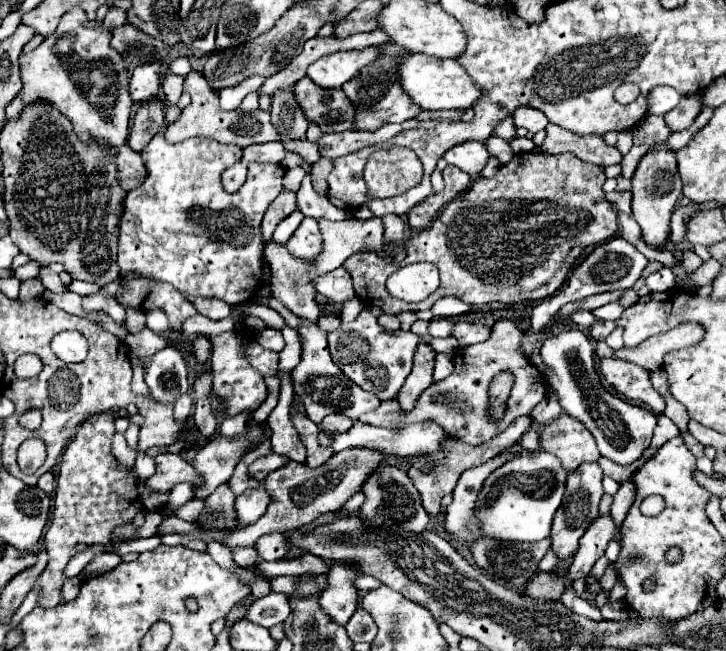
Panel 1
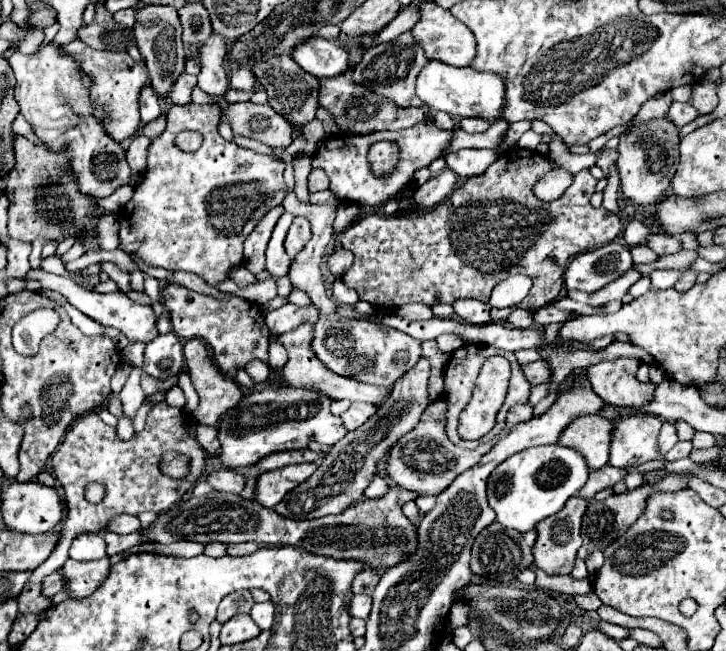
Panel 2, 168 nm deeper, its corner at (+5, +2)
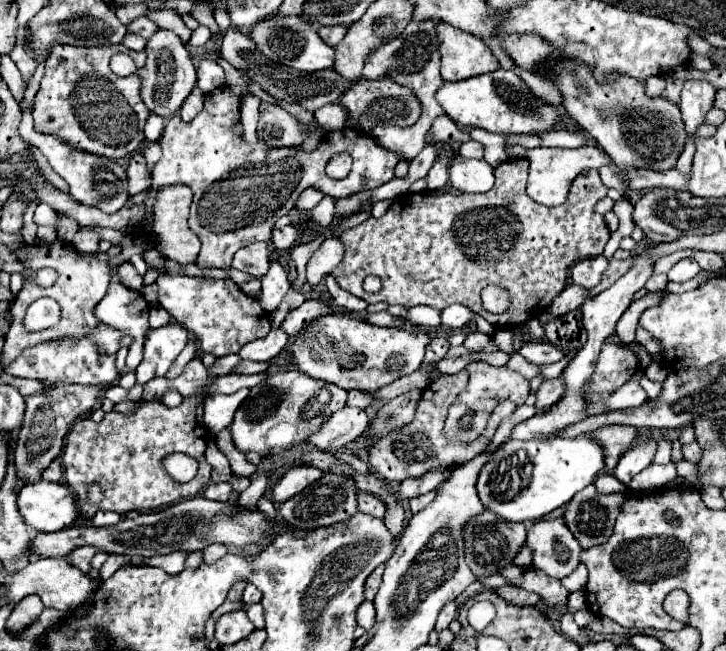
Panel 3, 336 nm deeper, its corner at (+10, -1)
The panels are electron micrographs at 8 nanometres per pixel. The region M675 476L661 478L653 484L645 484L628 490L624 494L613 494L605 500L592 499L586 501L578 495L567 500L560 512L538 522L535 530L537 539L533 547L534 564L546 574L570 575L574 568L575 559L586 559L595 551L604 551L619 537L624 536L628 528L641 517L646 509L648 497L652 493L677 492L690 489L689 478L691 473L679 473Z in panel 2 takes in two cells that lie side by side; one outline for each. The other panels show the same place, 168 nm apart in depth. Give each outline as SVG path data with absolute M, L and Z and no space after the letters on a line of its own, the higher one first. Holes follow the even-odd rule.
M679 473L675 476L667 476L661 478L653 484L645 484L635 488L635 490L628 490L624 494L613 494L608 496L605 500L592 499L588 501L587 510L581 521L581 539L582 546L579 548L577 557L586 559L589 554L595 551L604 551L609 545L613 544L619 537L624 536L628 528L641 517L646 509L648 497L652 493L659 492L677 492L680 490L690 489L689 478L692 478L691 473Z
M578 495L572 496L567 500L565 507L560 512L538 522L535 530L537 539L533 547L534 564L546 574L553 575L570 575L574 568L577 553L582 546L581 539L581 521L587 510L588 501L579 498Z

